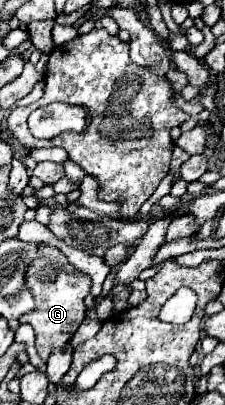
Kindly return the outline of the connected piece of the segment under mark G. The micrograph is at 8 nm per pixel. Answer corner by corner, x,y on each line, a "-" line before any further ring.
43,245
37,261
33,261
33,265
29,267
27,285
29,289
33,289
35,309
27,313
25,317
21,317
19,321
29,323
35,329
37,353
43,361
47,361
51,351
65,347
65,343
71,341
77,327
81,325
85,317
85,309
87,309
83,305
83,299
89,295
91,279
85,273
77,271
57,247

